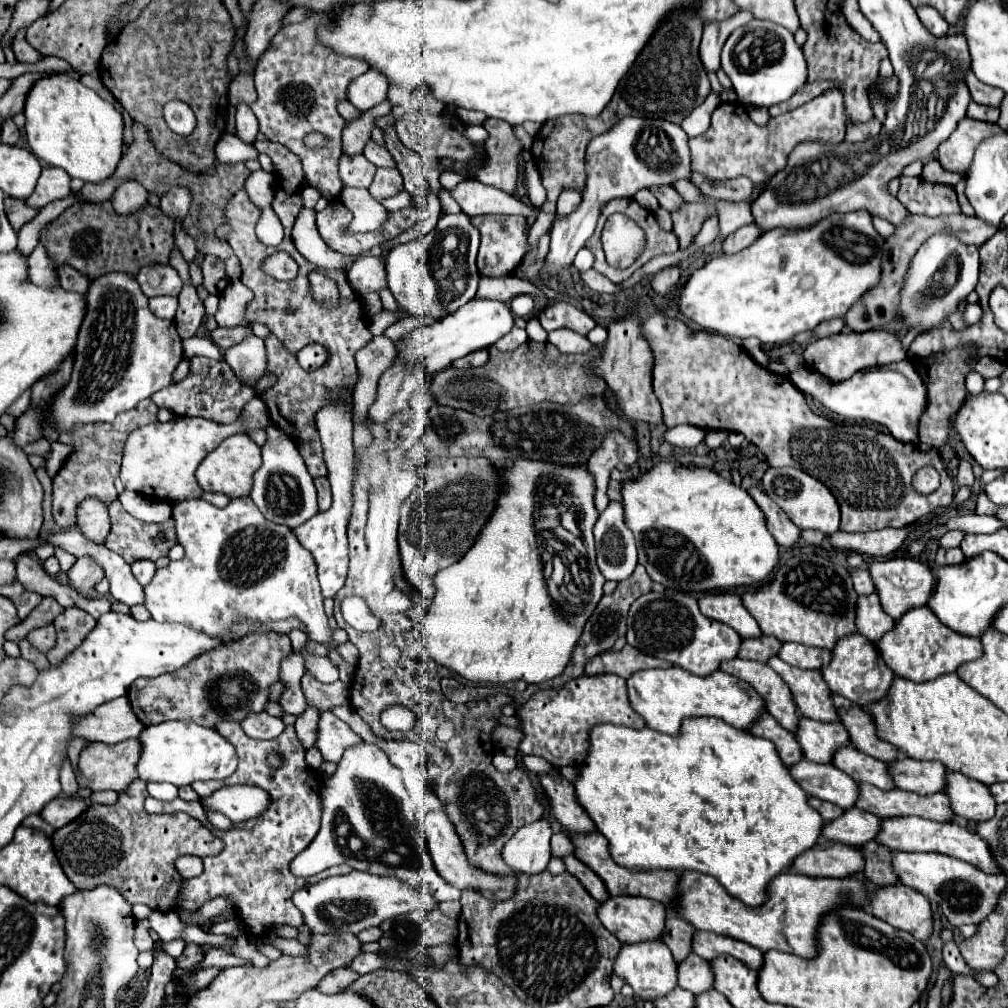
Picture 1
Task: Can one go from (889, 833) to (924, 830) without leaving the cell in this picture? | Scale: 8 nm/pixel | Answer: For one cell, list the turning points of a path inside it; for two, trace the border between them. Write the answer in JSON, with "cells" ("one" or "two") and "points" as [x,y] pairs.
{"cells":"one","points":[[906,828]]}

